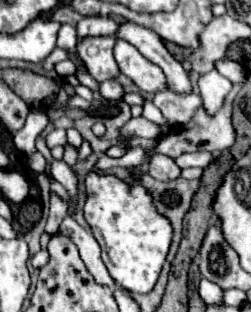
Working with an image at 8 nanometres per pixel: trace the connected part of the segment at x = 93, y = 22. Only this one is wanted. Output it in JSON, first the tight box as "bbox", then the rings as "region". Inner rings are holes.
{"bbox":[76,16,118,42],"region":[[[84,16],[76,24],[78,32],[78,42],[88,38],[88,36],[114,36],[118,24],[112,18],[102,18],[102,16]]]}

